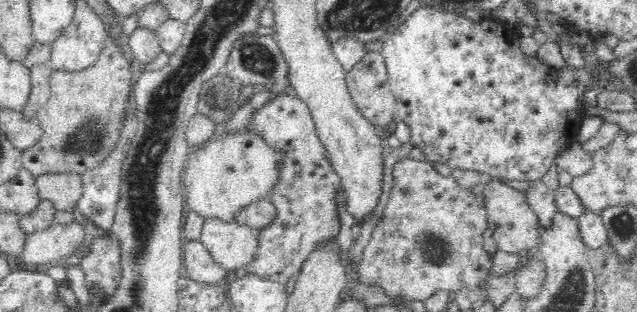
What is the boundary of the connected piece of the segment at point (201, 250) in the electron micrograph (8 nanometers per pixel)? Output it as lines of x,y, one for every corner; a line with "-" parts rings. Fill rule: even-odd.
188,241
184,245
183,270
190,279
201,284
217,284
226,278
228,271
218,263
206,246
198,241

